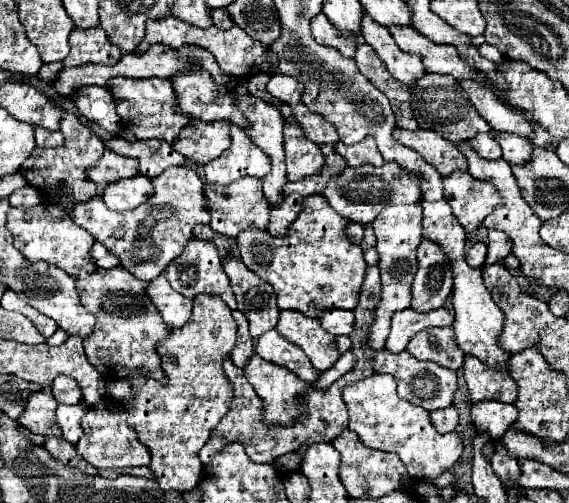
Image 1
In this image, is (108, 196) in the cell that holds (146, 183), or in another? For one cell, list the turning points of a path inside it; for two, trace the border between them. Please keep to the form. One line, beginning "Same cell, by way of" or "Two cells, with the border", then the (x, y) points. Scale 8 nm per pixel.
Same cell, by way of (127, 189)

